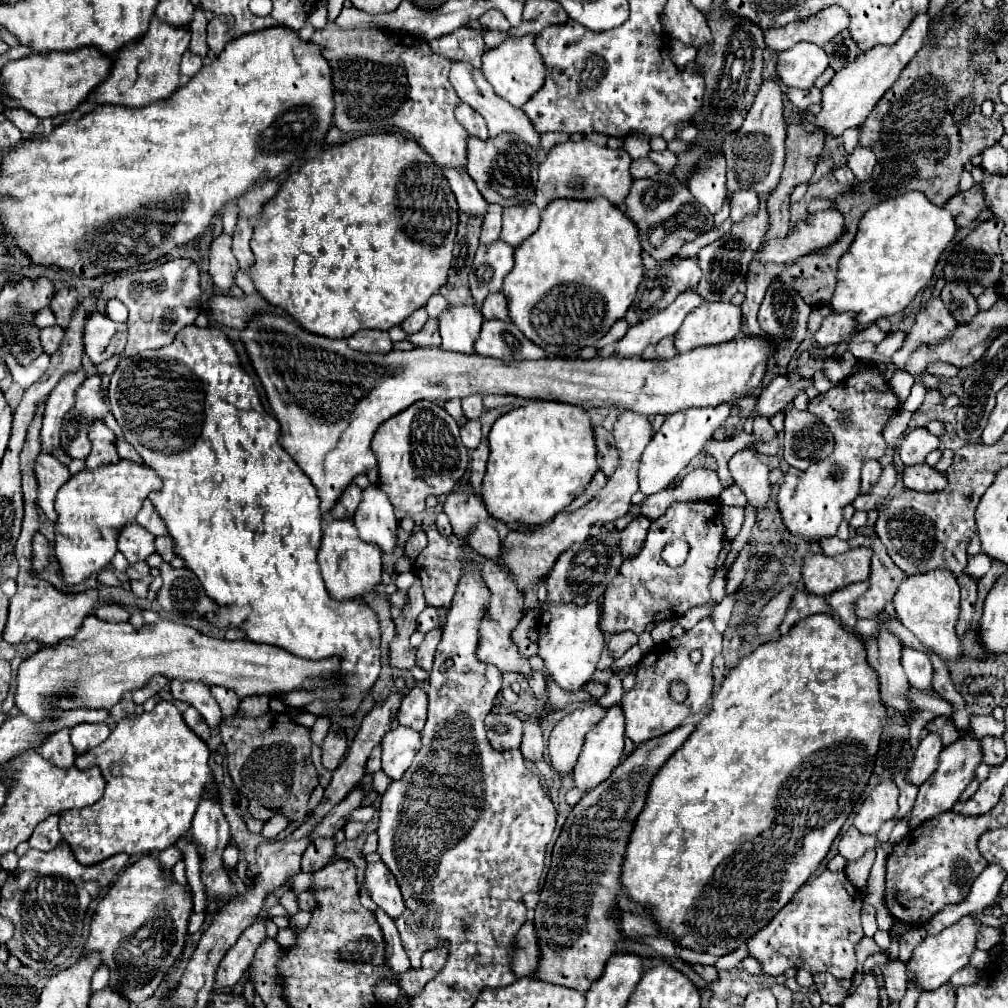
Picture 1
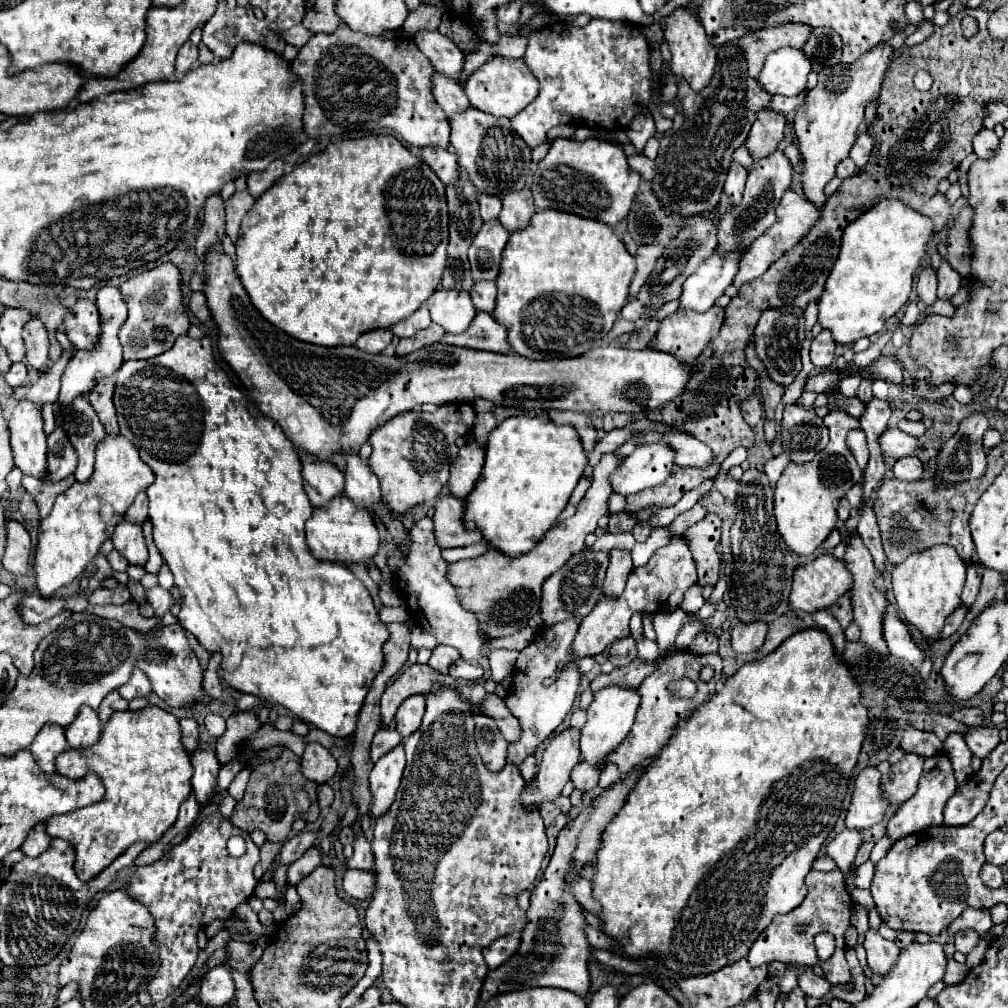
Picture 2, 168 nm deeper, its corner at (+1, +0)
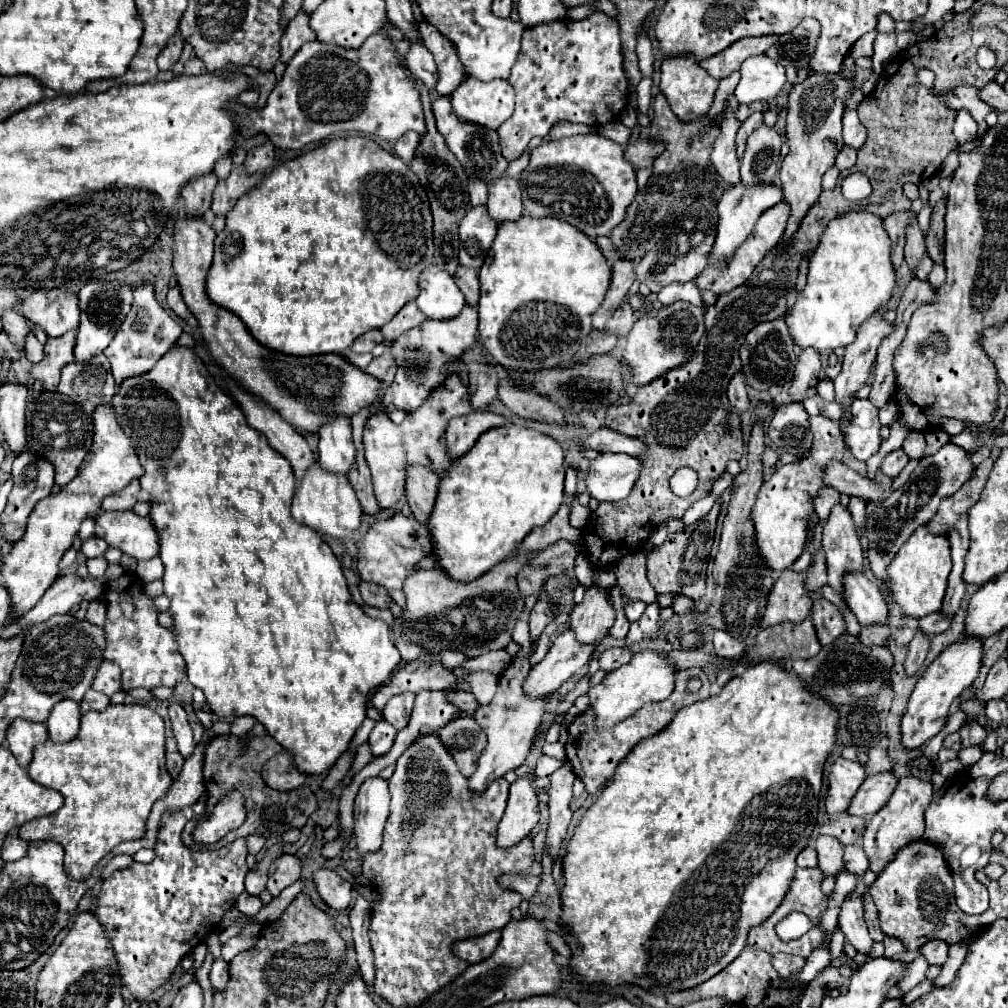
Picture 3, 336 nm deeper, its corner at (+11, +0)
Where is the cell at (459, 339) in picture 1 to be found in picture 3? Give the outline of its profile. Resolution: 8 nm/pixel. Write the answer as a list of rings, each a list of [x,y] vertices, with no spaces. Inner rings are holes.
[[[426,266],[420,274],[418,284],[420,296],[416,298],[416,304],[428,318],[454,318],[464,308],[464,294],[444,268]]]

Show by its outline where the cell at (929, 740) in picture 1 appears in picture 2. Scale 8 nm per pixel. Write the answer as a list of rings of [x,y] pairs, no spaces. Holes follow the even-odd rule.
[[[906,754],[900,762],[892,764],[890,774],[884,776],[884,790],[888,792],[892,804],[900,804],[916,794],[918,780],[924,770],[924,756]]]

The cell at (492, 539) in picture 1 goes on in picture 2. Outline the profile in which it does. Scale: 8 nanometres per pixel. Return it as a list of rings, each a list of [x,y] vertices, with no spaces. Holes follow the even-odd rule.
[[[450,494],[442,496],[436,502],[434,522],[436,522],[436,538],[440,538],[442,548],[470,546],[484,540],[480,530],[476,528],[468,530],[464,522],[464,502],[460,502],[458,498],[452,498]]]

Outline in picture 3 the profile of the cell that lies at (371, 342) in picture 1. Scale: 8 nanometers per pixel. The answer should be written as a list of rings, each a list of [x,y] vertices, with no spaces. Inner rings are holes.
[[[370,330],[370,332],[362,334],[360,338],[356,338],[356,342],[352,344],[352,350],[354,350],[356,354],[372,352],[372,348],[374,348],[376,344],[380,344],[380,342],[384,342],[384,336],[382,336],[382,332],[380,332],[380,330]]]

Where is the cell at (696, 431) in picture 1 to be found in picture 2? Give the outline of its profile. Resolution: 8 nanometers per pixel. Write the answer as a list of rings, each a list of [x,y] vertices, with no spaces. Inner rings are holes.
[[[656,440],[638,446],[612,474],[612,488],[618,494],[630,496],[644,488],[664,484],[674,468],[674,450],[666,440]]]

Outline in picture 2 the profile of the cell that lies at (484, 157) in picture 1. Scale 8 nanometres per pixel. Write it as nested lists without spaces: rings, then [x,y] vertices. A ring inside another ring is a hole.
[[[468,108],[464,114],[456,114],[450,118],[452,136],[450,144],[458,154],[460,166],[466,170],[468,178],[476,186],[478,194],[490,194],[504,198],[510,192],[518,192],[526,186],[532,162],[532,150],[524,144],[524,140],[512,130],[508,118],[496,118],[476,108]]]

